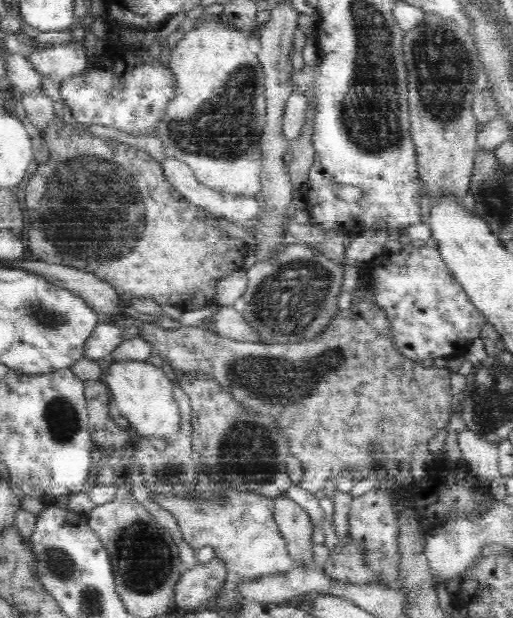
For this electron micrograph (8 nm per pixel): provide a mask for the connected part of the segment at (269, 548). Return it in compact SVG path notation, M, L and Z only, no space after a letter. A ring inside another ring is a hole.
M205 477L203 480L205 484L202 484L203 488L199 490L206 494L201 502L203 509L194 508L192 499L172 495L153 497L153 494L151 497L176 518L183 532L183 539L189 546L197 551L200 546L209 542L213 546L215 556L225 560L228 574L220 595L240 599L234 591L236 580L246 576L256 578L268 574L282 574L295 567L273 518L274 499L258 494L224 491L218 484L214 484L214 481Z

